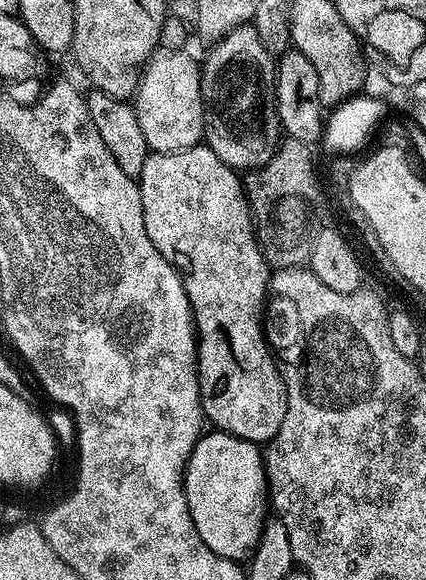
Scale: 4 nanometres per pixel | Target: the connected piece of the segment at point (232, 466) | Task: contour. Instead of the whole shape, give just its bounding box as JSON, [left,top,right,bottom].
[184,432,268,564]

